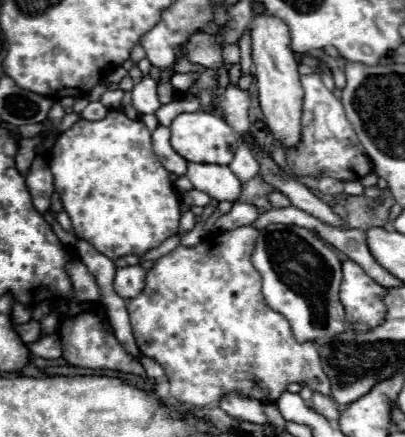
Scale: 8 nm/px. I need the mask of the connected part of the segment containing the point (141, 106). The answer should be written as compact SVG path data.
M144 76L134 88L132 88L132 106L140 114L154 114L160 108L160 100L156 94L156 80L150 76Z

